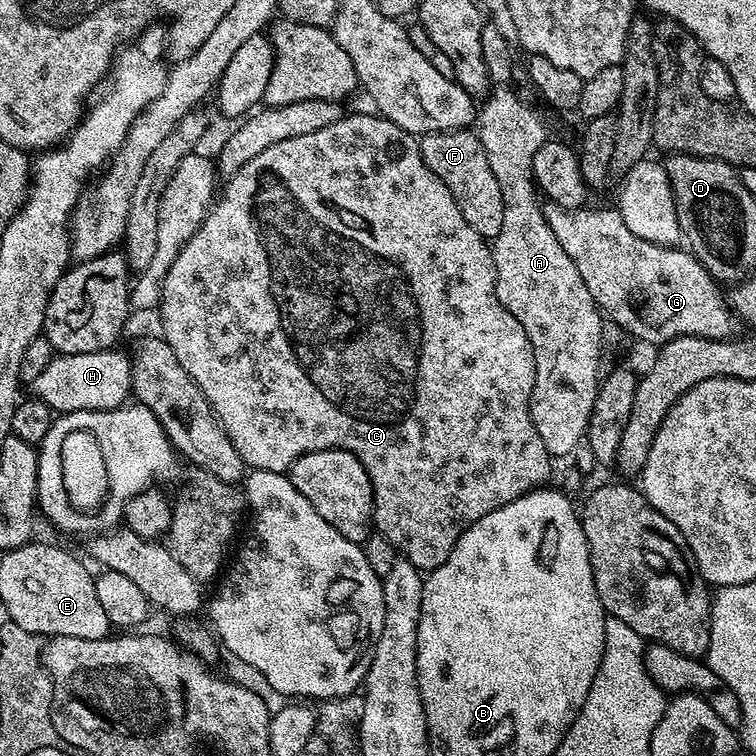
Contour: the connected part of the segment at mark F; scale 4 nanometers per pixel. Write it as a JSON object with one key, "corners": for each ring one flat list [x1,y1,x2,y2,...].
{"corners":[[453,130,450,132,434,132,420,140,420,157,446,182,450,194,454,194,454,202,462,210,466,222,478,230,485,238,495,238,498,230,502,230,502,190,498,186,498,178,494,178,494,170,490,170,490,162,486,158,486,150,482,150,479,135,472,130]]}

